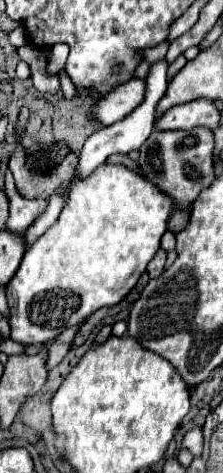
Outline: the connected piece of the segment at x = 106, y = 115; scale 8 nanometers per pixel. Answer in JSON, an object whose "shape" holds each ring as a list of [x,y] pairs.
{"shape":[[[134,78],[126,86],[116,88],[112,94],[100,98],[94,108],[94,116],[104,124],[110,126],[118,120],[122,120],[138,102],[142,102],[142,94],[146,92],[144,78]]]}

